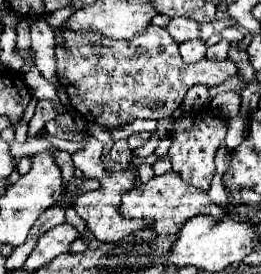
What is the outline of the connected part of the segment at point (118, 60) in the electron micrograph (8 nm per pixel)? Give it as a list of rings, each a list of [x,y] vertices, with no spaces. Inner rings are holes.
[[[149,26],[133,40],[93,40],[93,36],[79,36],[77,32],[55,32],[55,58],[55,74],[69,94],[71,106],[83,118],[105,128],[119,128],[139,118],[169,118],[181,106],[183,96],[191,86],[219,86],[237,74],[237,68],[231,60],[213,62],[203,58],[197,64],[185,64],[179,54],[179,44],[169,36],[169,32],[165,32],[165,28],[159,26]]]

